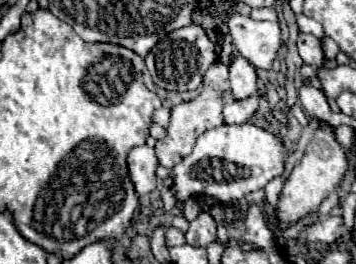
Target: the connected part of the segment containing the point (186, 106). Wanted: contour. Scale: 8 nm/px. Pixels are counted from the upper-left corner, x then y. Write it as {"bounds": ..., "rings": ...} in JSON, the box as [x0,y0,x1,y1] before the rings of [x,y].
{"bounds":[155,63,229,169],"rings":[[[215,63],[207,69],[205,77],[203,77],[203,91],[193,99],[193,101],[183,101],[179,103],[173,111],[171,111],[171,121],[169,125],[165,127],[165,137],[159,139],[155,143],[155,153],[157,153],[157,159],[159,159],[159,165],[171,169],[173,165],[177,165],[183,157],[187,157],[191,151],[193,151],[193,145],[195,145],[195,139],[221,125],[223,123],[223,101],[219,99],[219,95],[229,89],[229,71],[227,71],[227,65],[223,63]]]}

